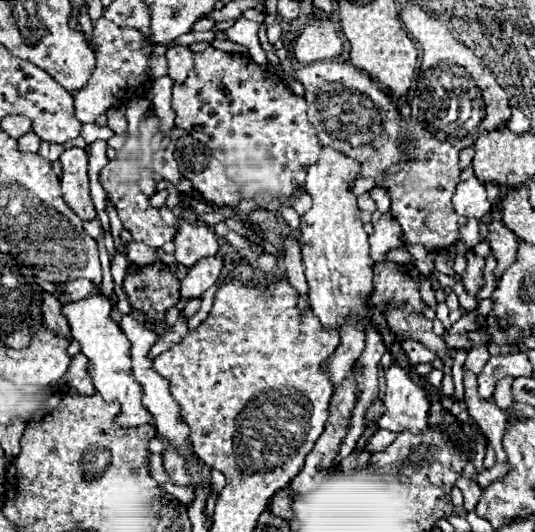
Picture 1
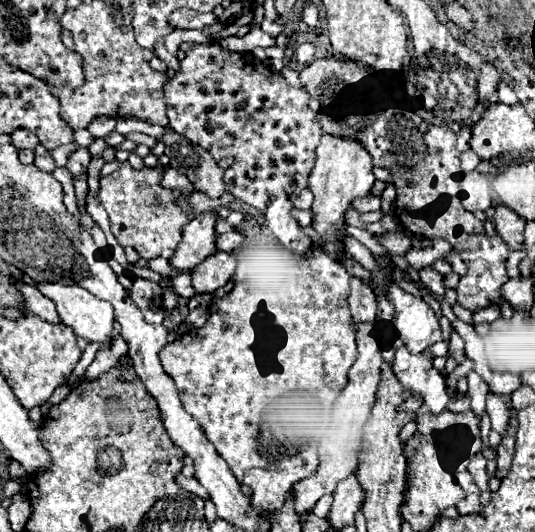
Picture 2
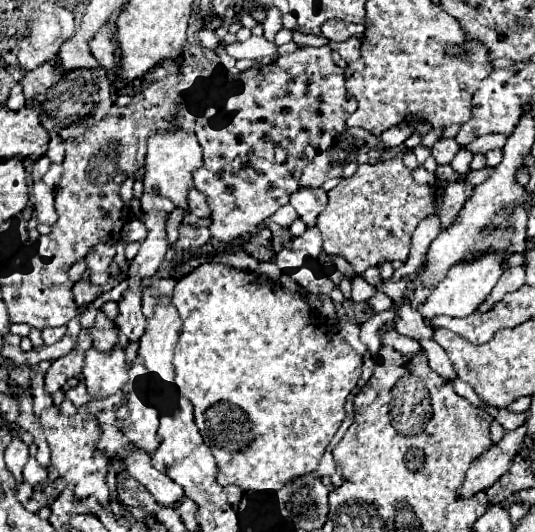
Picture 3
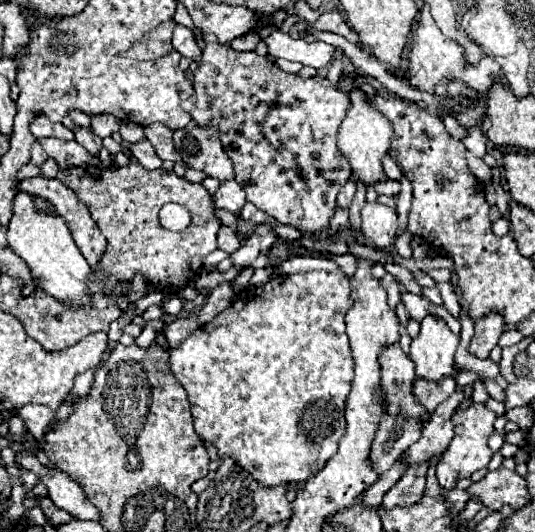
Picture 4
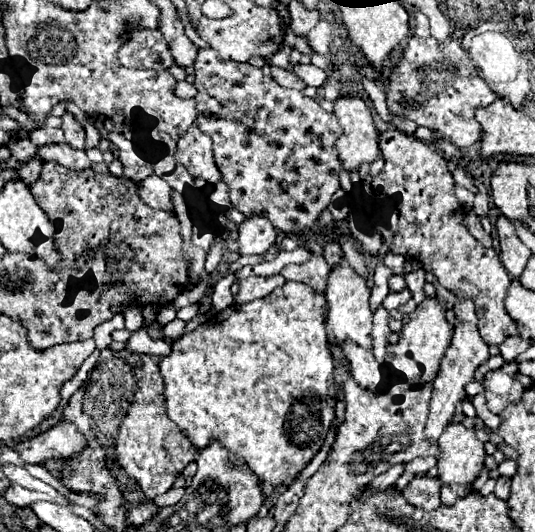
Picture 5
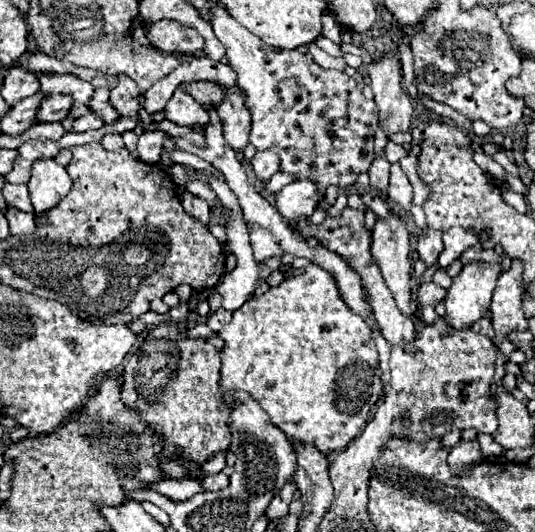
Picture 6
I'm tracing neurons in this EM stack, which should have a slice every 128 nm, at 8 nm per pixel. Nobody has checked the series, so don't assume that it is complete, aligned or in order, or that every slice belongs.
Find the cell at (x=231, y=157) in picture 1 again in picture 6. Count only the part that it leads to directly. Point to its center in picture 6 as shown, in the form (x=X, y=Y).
(x=320, y=123)

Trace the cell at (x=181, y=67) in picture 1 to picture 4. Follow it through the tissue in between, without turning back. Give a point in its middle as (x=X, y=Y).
(x=183, y=41)

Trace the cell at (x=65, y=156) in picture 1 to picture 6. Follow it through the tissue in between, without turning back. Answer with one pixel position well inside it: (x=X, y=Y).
(x=99, y=103)

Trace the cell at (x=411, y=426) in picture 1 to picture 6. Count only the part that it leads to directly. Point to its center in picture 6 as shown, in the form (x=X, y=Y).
(x=471, y=294)

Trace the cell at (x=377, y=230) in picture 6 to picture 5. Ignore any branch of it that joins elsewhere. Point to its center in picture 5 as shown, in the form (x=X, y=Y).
(x=349, y=315)

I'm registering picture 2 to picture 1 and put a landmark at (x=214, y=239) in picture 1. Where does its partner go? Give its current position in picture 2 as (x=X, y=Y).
(x=214, y=240)

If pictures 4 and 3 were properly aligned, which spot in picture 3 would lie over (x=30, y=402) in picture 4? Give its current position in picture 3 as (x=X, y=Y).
(x=504, y=402)

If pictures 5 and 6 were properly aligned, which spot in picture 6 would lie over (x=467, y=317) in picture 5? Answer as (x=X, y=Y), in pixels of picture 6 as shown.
(x=506, y=291)

